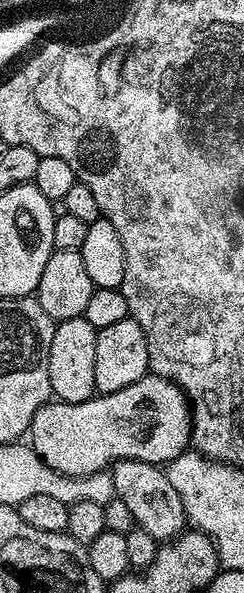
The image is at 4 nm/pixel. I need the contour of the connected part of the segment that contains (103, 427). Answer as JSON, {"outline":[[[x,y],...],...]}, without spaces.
{"outline":[[[146,375],[131,383],[131,387],[123,387],[123,391],[95,395],[83,403],[51,399],[39,407],[39,411],[35,411],[27,437],[47,467],[72,477],[100,473],[108,470],[115,461],[146,461],[164,466],[190,448],[191,406],[185,399],[185,392],[173,381],[168,381],[166,377]]]}

